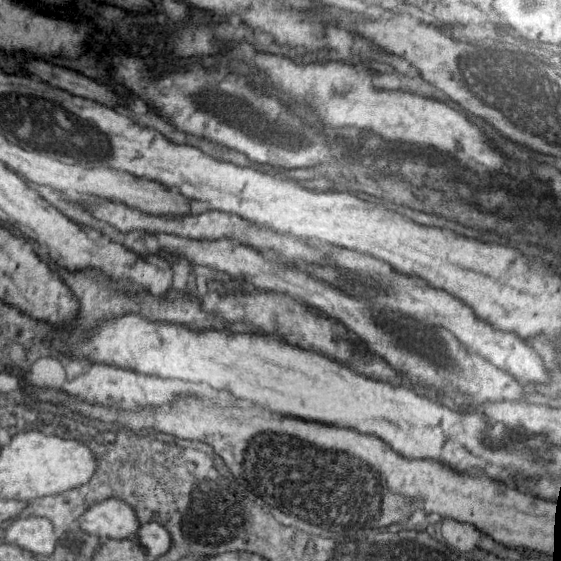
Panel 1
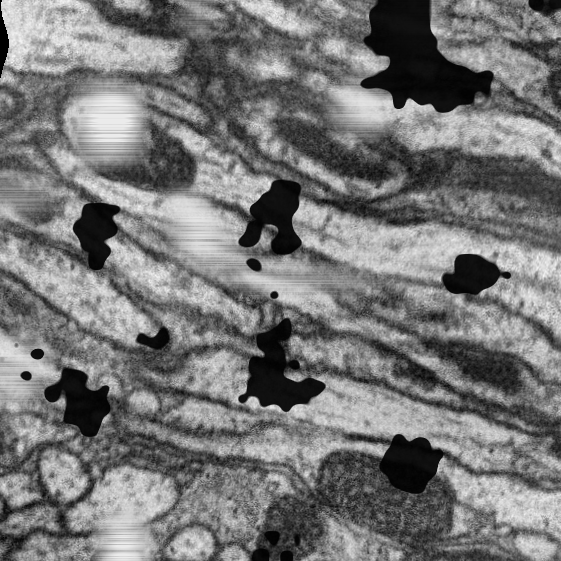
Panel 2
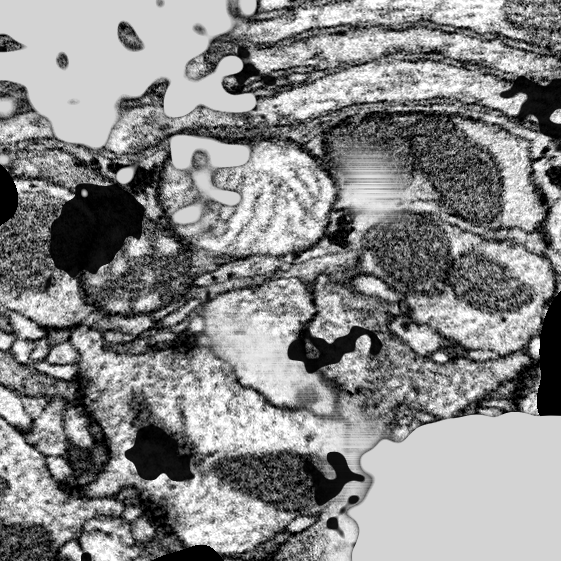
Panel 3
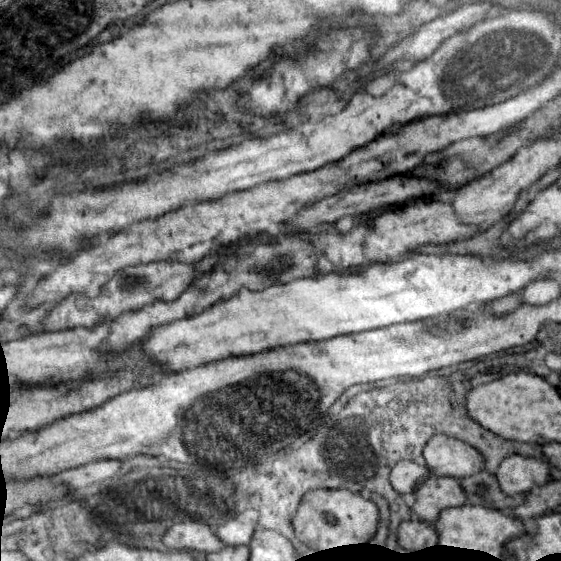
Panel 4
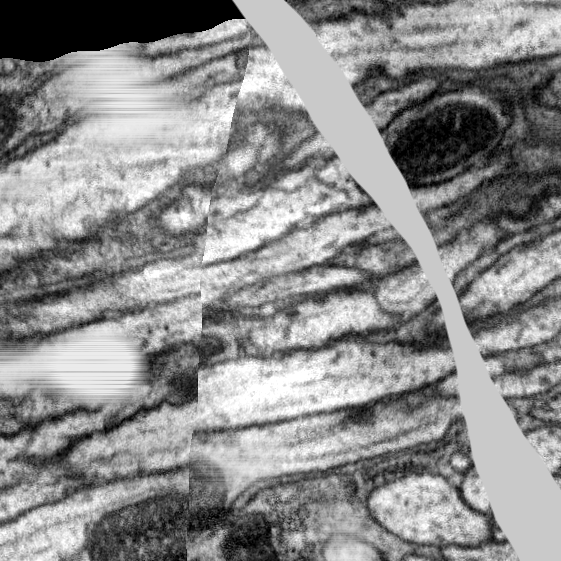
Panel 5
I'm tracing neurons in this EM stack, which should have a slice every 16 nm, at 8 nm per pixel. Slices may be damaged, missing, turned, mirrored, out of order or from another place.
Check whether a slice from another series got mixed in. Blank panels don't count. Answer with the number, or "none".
3

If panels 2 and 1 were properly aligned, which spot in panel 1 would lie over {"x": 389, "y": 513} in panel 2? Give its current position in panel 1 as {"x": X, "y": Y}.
{"x": 319, "y": 501}

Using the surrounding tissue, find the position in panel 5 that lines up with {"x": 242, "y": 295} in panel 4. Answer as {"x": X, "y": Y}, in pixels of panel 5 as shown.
{"x": 162, "y": 409}

